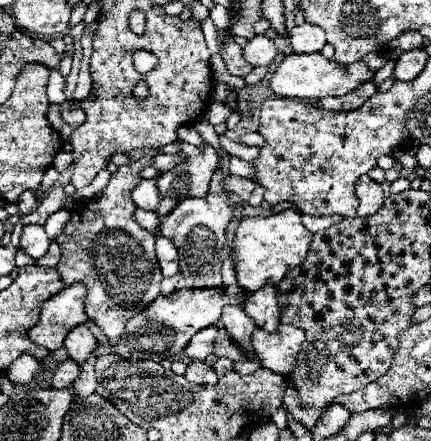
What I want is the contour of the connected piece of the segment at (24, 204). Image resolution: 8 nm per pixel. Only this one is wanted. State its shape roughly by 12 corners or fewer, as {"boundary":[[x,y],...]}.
{"boundary":[[25,190],[17,202],[19,212],[35,210],[41,198],[33,190]]}

